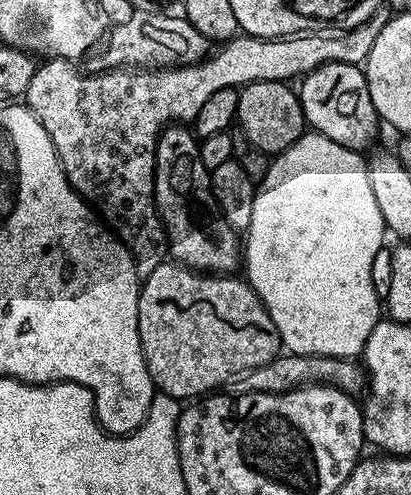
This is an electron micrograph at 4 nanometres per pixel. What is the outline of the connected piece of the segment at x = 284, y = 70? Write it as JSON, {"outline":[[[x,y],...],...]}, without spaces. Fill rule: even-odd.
{"outline":[[[374,18],[358,28],[348,29],[344,34],[302,34],[275,40],[238,34],[232,40],[222,43],[217,53],[214,51],[206,55],[200,62],[188,66],[165,66],[160,70],[126,70],[119,67],[108,72],[77,76],[78,65],[74,61],[49,58],[42,63],[45,64],[42,68],[38,67],[28,77],[29,89],[23,100],[43,122],[69,183],[96,209],[100,219],[110,229],[116,230],[128,241],[133,260],[137,264],[138,277],[144,278],[151,274],[151,270],[155,270],[155,266],[162,264],[167,256],[167,233],[153,194],[157,137],[166,125],[170,122],[196,121],[199,110],[203,110],[203,102],[207,102],[215,90],[236,89],[254,80],[289,82],[292,76],[301,76],[312,68],[320,69],[326,64],[364,65],[367,54],[371,54],[371,46],[375,46],[375,38],[379,38],[381,26],[382,21]]]}

